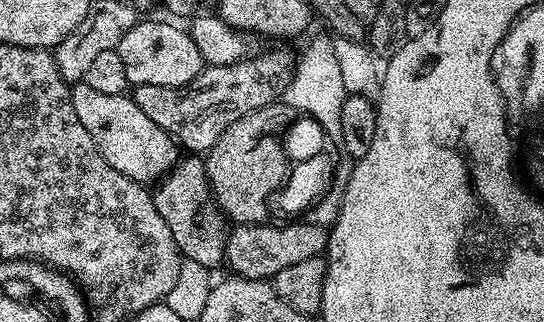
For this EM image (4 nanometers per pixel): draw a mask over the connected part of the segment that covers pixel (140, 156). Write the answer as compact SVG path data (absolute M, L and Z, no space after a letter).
M83 83L73 84L71 91L78 120L82 122L82 127L86 127L86 131L90 131L90 139L94 139L98 151L102 151L106 163L110 163L114 171L122 171L122 175L141 183L156 183L176 164L176 142L169 133L162 131L162 127L158 127L158 123L153 123L144 114L142 107L138 107L131 96L124 93L105 95Z

